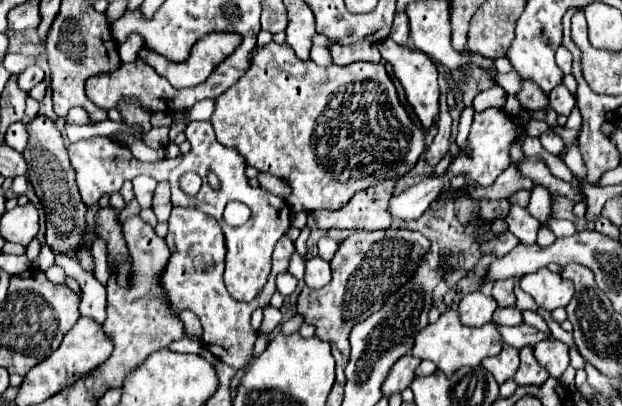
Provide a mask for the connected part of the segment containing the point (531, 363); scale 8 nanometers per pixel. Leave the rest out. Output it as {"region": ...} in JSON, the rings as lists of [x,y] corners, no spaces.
{"region":[[[532,347],[522,349],[520,351],[520,369],[514,375],[514,381],[518,385],[544,385],[546,379],[548,379],[548,373],[534,359]]]}

